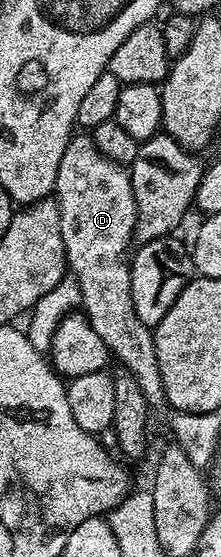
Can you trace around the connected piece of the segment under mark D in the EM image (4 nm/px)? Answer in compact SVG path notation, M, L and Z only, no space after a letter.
M74 134L67 149L63 149L63 161L59 161L55 198L61 210L67 267L81 290L80 310L91 329L99 333L103 345L109 347L110 356L116 362L118 359L127 374L139 381L139 389L143 389L149 408L164 408L165 390L159 373L159 357L155 357L153 332L139 321L139 313L135 313L135 301L131 297L127 256L135 243L137 202L128 170L111 161L111 157L103 157L92 134Z

